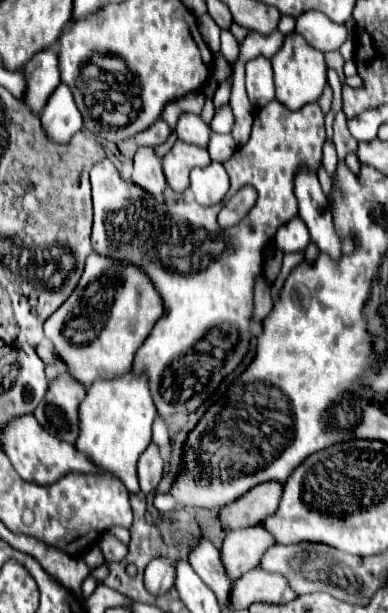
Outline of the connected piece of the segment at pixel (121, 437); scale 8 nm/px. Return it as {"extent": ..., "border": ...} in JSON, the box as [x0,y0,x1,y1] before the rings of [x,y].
{"extent":[75,372,157,492],"border":[[[127,372],[123,378],[113,378],[113,380],[97,380],[95,384],[91,384],[87,388],[87,396],[85,400],[79,404],[79,434],[75,440],[75,448],[77,452],[85,454],[99,470],[109,472],[113,476],[117,476],[129,492],[137,492],[139,490],[139,478],[137,478],[137,460],[141,456],[141,452],[147,448],[147,444],[151,442],[151,424],[155,420],[157,412],[149,394],[149,386],[147,386],[147,376],[135,376],[133,372]]]}

